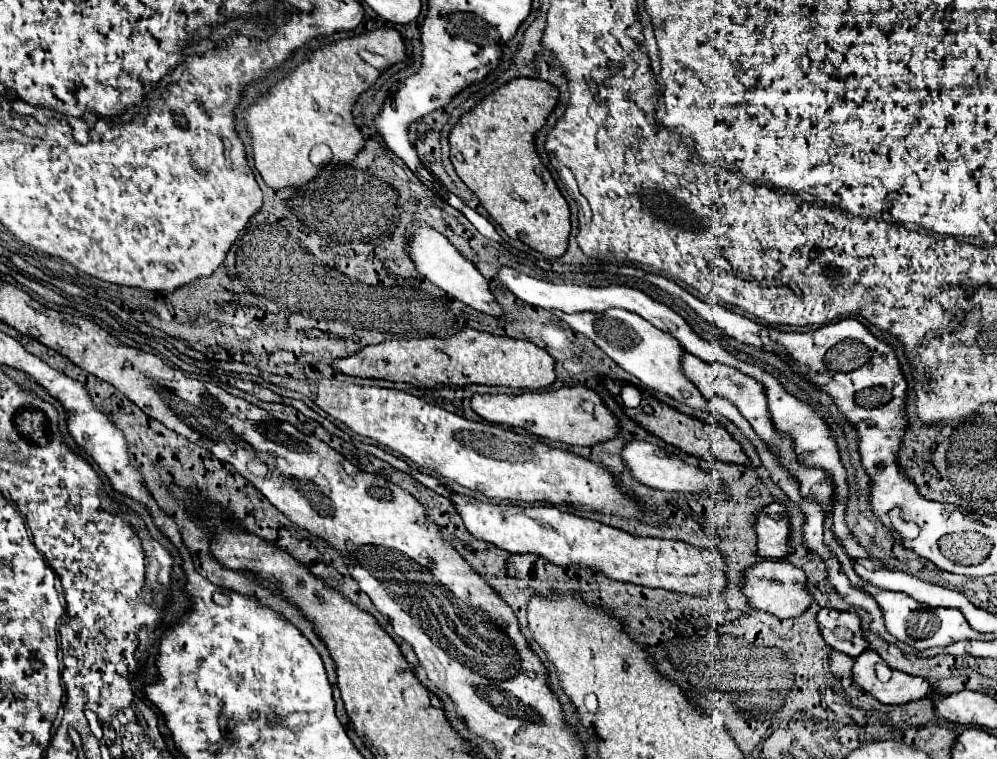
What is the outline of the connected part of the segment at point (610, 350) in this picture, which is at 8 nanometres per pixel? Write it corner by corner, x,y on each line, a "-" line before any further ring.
610,308
602,314
598,312
576,312
576,314
562,314
560,310
550,310
554,316
564,320
574,332
580,332
588,336
602,352
606,352
622,370
636,376
644,386
650,390
658,390
668,394
670,398
688,404
696,410
708,410
708,402
702,398
702,394
682,376
680,372
680,356
682,346
676,342
674,336
654,328
650,322
646,322
642,316
622,310
622,308

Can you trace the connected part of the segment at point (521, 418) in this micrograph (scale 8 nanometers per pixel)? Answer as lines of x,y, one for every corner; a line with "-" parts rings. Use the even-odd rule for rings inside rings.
584,386
560,388
554,392
522,392
522,394
474,394
470,398
472,410
488,420
510,428
522,428
534,436
556,440
564,444
592,446
614,438
618,434
618,422
610,410
602,404
600,396

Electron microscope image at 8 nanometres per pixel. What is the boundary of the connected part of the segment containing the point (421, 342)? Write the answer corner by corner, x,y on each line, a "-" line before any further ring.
462,328
448,338
430,336
414,340
386,340
376,346
366,346
352,356
334,360
332,366
342,374
408,382
416,388
438,388
442,384
488,384
536,390
552,384
556,378
554,360
544,348
528,340
494,336
470,328

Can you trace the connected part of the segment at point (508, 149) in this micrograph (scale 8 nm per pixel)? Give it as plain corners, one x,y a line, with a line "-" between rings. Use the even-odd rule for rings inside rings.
516,78
500,86
492,94
484,96
470,112
462,114
460,120
448,134
450,162
460,176
460,180
478,196
480,204
488,214
504,228
504,232
524,242
526,246
538,250
546,258
560,258
566,252
570,236
570,210
568,202
560,194
548,168
540,162
534,148
534,134
544,126
546,116
558,102
558,90
548,82
534,78

